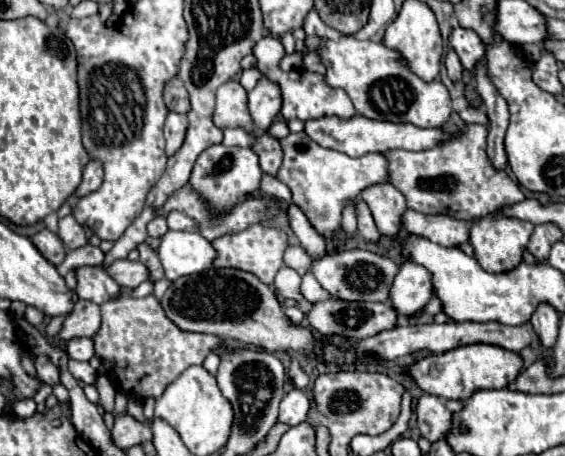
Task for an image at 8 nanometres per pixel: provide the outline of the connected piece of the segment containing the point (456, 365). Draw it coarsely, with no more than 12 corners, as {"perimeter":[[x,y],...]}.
{"perimeter":[[471,344],[411,366],[427,394],[467,400],[507,388],[519,354]]}

